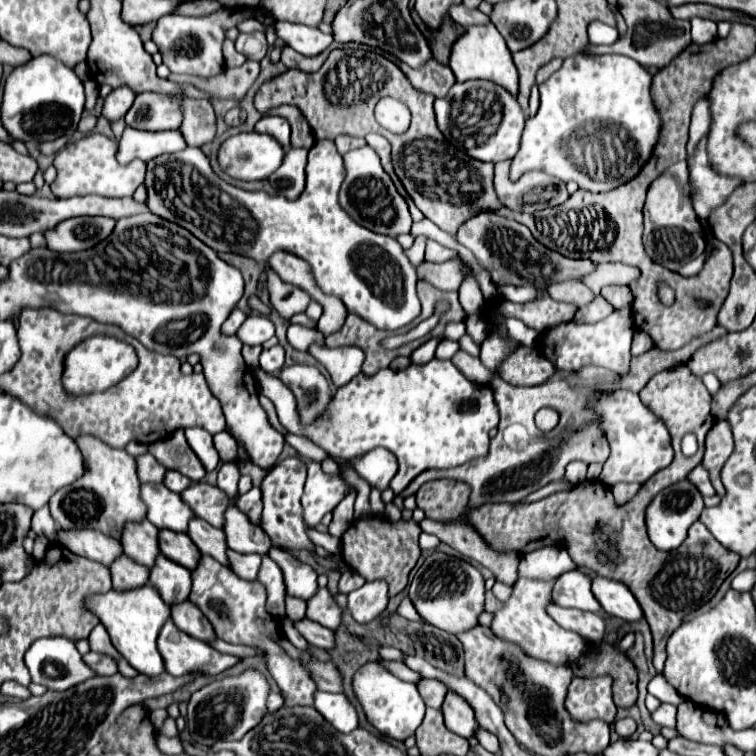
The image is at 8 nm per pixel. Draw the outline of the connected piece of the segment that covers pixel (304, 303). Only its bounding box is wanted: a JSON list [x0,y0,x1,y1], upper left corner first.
[267,270,311,320]

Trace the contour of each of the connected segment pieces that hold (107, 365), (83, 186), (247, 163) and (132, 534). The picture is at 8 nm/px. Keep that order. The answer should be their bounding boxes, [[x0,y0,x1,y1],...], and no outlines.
[[63,334,137,396],[51,132,145,198],[219,132,285,180],[121,522,159,568]]

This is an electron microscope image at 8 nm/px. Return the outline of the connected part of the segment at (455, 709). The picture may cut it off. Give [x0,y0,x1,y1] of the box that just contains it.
[443,692,479,738]

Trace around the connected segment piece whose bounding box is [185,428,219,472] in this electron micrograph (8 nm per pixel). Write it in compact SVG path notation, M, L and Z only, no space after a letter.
M187 428L185 436L187 436L187 442L193 448L193 452L203 462L205 470L207 472L215 470L217 464L219 464L219 454L217 454L217 450L213 446L213 436L209 432L201 430L201 428Z

